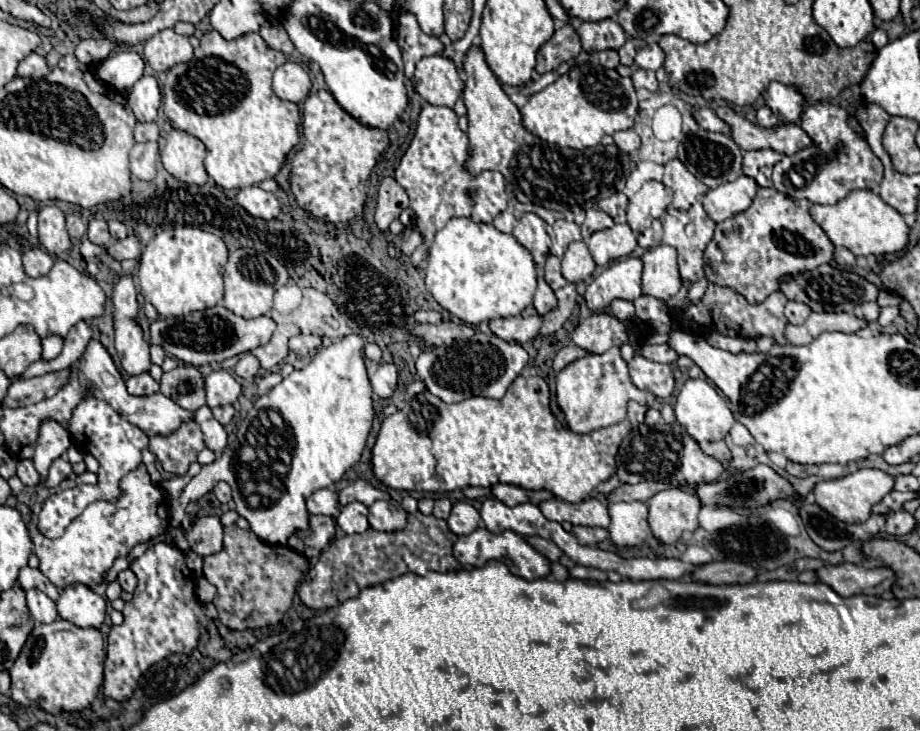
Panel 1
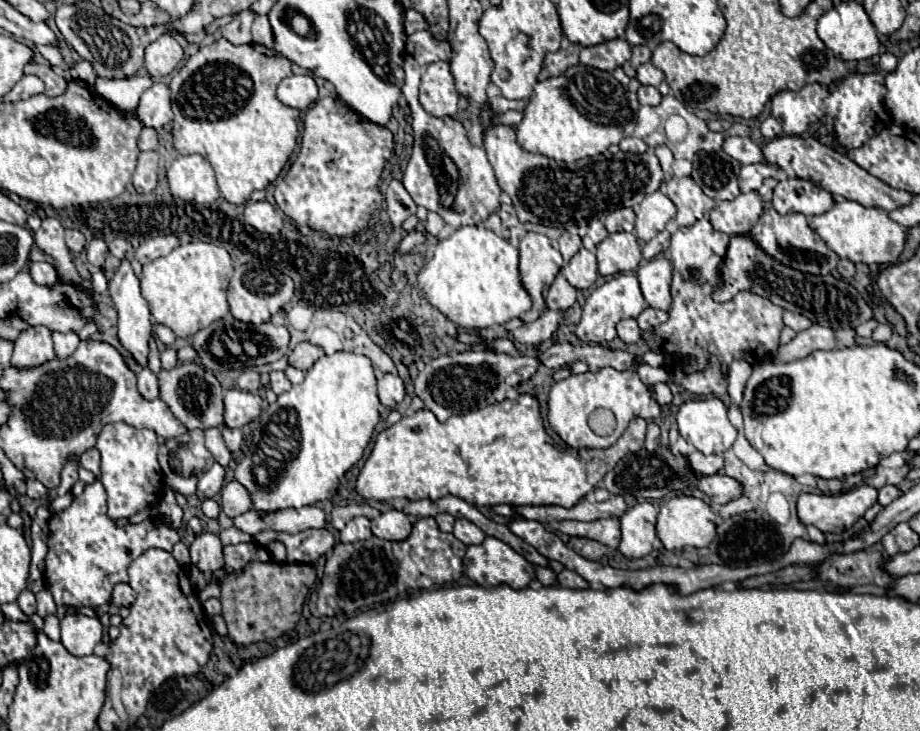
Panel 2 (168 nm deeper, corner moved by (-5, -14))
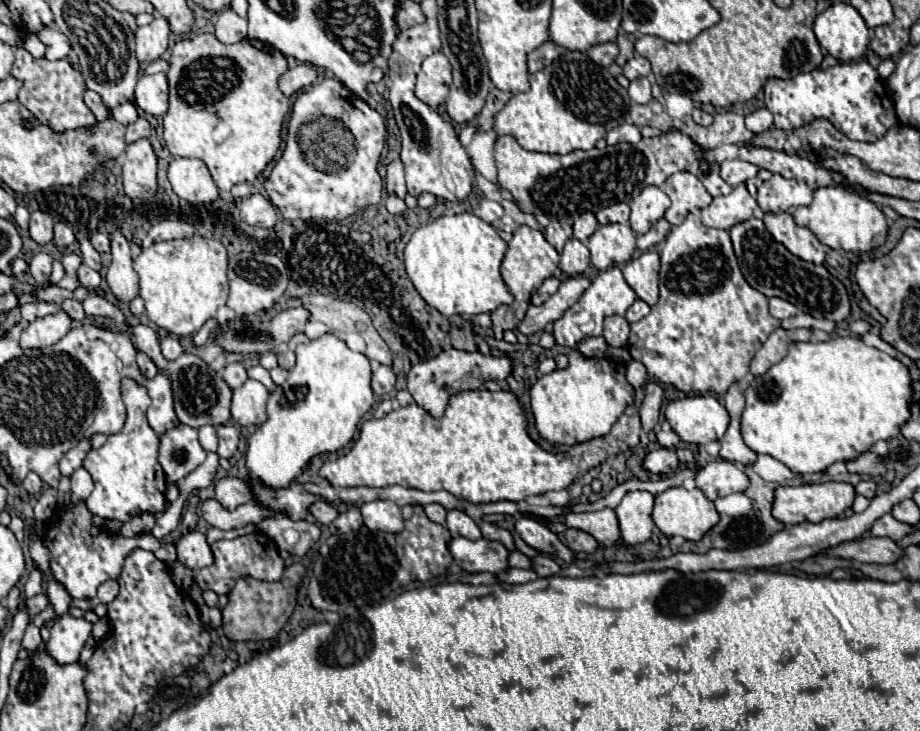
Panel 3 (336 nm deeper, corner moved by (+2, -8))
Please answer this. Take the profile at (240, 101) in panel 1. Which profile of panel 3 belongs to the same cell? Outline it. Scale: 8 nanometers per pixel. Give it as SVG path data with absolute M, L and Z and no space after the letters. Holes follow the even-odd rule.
M213 33L195 35L193 39L183 39L183 41L175 43L175 47L171 51L171 69L167 73L167 77L169 77L169 111L163 117L165 143L167 143L169 151L171 151L171 155L201 159L207 165L207 169L211 171L211 177L217 183L217 187L219 187L221 193L229 193L235 183L243 183L243 181L253 183L257 179L257 175L265 169L265 165L275 157L275 153L277 153L277 149L281 145L281 127L283 127L283 117L289 111L289 99L281 93L277 81L279 81L279 77L285 71L287 71L287 59L283 57L281 51L277 51L273 47L271 47L271 53L267 53L263 49L257 49L249 41L239 41L239 43L233 43L233 45L223 45L221 41L217 41L217 37Z

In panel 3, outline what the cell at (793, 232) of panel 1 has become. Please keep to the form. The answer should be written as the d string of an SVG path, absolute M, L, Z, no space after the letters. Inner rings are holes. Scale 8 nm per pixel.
M767 213L763 221L769 233L773 233L773 237L781 241L793 255L817 265L825 261L825 245L819 243L819 239L809 229L795 225L789 213L781 213L781 215Z

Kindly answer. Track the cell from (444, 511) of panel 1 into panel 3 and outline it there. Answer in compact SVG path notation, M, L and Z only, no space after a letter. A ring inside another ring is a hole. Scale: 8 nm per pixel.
M431 503L431 505L425 505L423 509L425 509L427 517L429 517L429 519L431 519L433 523L439 523L439 525L445 525L445 515L447 515L445 507L441 507L441 505L437 505L437 503Z

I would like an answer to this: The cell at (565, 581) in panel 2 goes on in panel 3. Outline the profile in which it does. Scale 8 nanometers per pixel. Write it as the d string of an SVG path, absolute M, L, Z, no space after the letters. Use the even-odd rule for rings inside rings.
M535 555L535 557L531 559L531 563L533 563L533 571L535 571L539 577L549 577L549 575L553 575L553 573L559 573L559 569L561 569L553 559L549 559L549 557L545 557L545 555Z

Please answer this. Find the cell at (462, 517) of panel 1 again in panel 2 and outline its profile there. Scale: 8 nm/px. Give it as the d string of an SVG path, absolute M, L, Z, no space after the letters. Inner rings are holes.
M456 519L452 533L464 545L480 545L486 537L486 533L480 527L476 527L474 523L470 523L468 519Z

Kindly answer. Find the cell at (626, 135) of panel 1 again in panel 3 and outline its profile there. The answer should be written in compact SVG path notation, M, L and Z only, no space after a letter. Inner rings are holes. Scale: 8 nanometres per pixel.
M621 123L617 125L615 129L611 129L605 137L607 145L617 145L617 143L637 143L641 139L641 133L639 133L639 127L637 125L631 125L631 123Z

